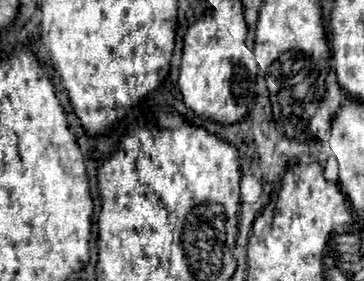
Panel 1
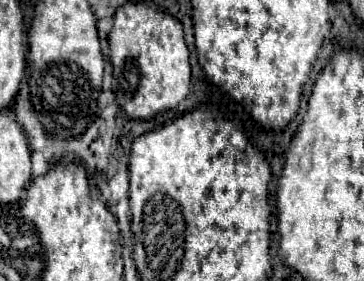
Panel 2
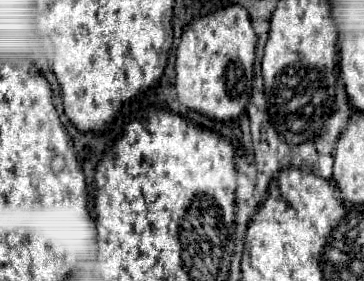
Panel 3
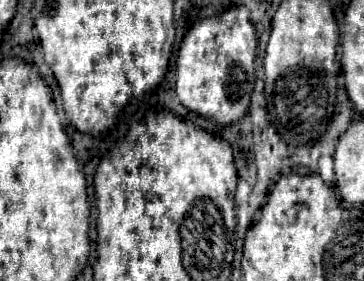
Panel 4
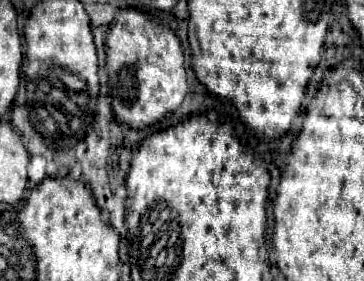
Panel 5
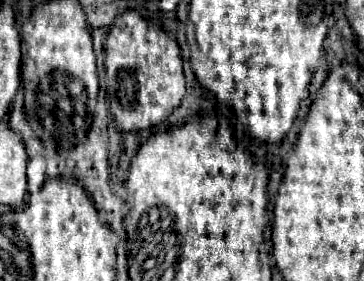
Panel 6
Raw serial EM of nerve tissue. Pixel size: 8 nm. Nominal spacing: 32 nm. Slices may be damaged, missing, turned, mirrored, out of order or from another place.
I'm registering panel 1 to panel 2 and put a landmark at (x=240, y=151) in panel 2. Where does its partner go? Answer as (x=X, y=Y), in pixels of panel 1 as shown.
(x=130, y=158)

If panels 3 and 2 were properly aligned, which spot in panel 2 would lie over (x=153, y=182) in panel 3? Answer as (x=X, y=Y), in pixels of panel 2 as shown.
(x=210, y=182)

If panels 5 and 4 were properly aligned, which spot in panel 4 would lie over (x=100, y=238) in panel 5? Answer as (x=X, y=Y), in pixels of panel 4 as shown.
(x=263, y=238)

